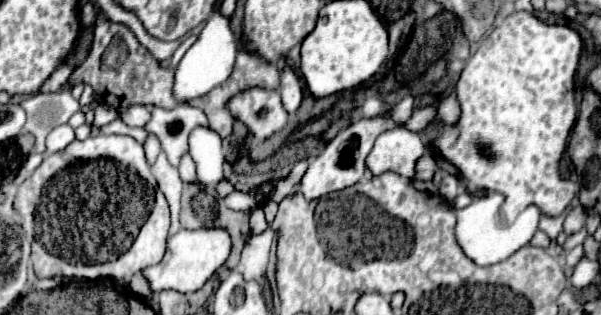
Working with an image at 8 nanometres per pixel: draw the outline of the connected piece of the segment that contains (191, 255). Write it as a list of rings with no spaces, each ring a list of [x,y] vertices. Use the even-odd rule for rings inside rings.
[[[198,228],[198,230],[180,230],[168,240],[166,256],[160,264],[146,268],[146,276],[152,292],[178,290],[182,294],[192,294],[200,290],[214,274],[218,274],[232,252],[232,238],[224,228]]]

